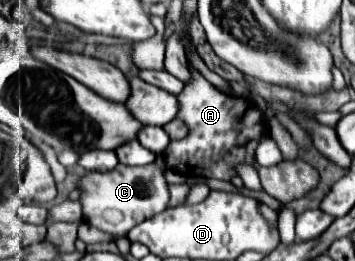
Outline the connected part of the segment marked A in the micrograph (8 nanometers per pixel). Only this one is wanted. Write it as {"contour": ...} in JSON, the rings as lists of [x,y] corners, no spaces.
{"contour":[[[190,62],[188,70],[190,80],[184,84],[184,90],[178,96],[180,102],[178,118],[188,124],[190,134],[184,140],[172,140],[168,144],[164,152],[166,166],[184,176],[230,180],[236,174],[234,166],[238,162],[252,164],[256,144],[260,142],[266,130],[266,122],[262,114],[254,108],[250,98],[230,96],[216,90]]]}

